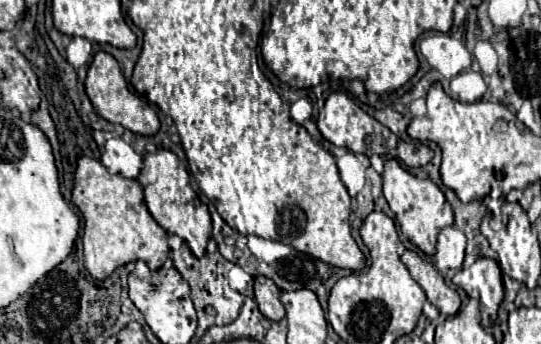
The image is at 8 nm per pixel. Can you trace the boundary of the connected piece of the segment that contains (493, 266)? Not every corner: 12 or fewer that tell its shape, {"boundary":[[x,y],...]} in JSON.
{"boundary":[[480,256],[453,276],[479,298],[481,325],[493,325],[503,300],[499,264]]}

